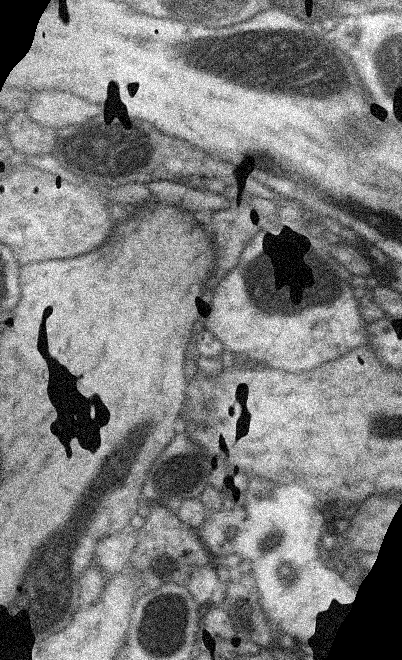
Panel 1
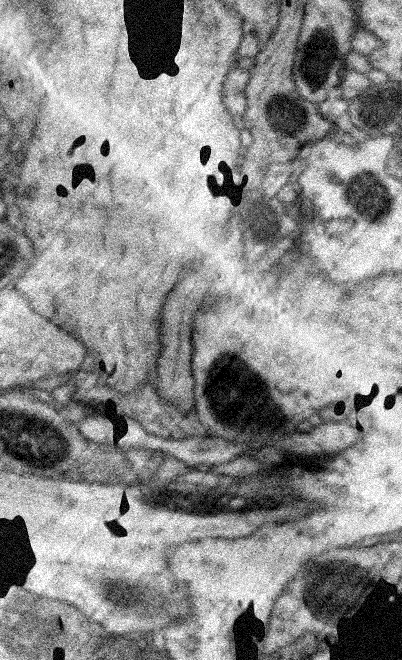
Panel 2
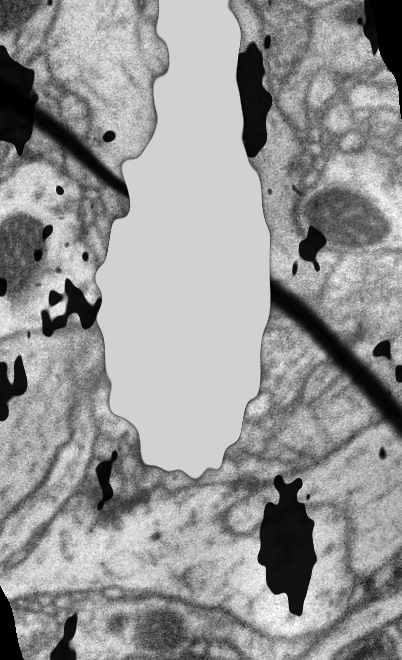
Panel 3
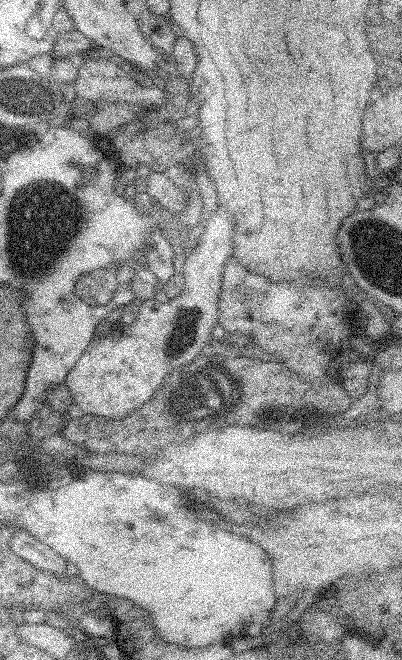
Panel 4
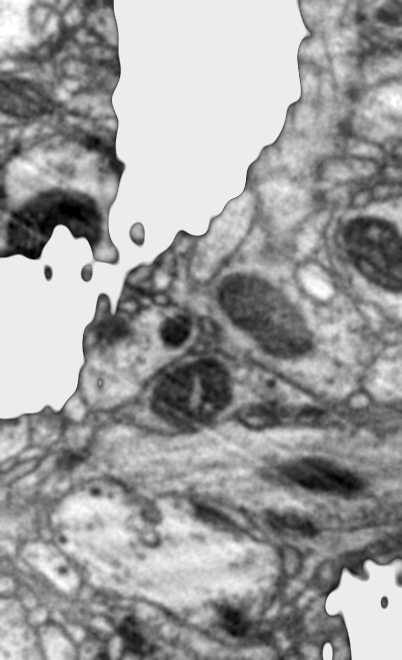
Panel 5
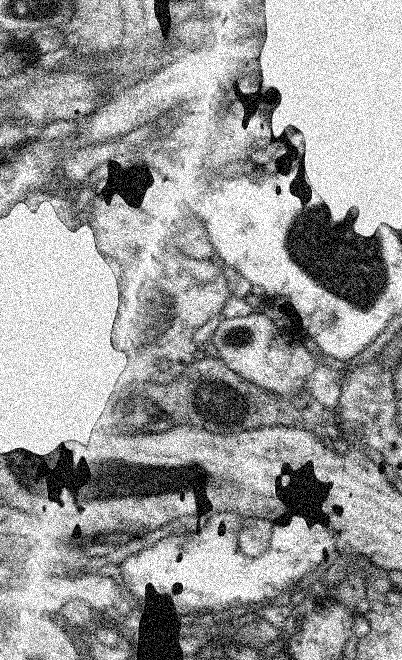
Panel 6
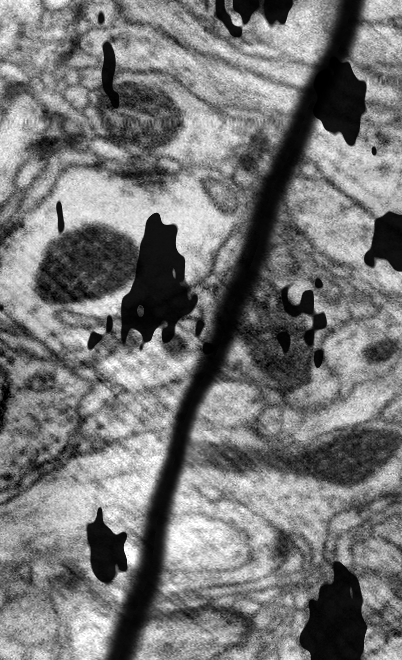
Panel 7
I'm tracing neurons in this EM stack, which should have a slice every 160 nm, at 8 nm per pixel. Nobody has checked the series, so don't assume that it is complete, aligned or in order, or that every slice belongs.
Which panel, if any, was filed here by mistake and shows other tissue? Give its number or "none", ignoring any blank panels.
none

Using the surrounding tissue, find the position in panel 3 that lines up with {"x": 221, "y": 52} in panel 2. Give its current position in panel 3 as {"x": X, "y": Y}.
{"x": 77, "y": 82}

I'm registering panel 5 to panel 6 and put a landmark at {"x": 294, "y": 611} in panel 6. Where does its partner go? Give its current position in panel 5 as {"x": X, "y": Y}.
{"x": 105, "y": 604}

